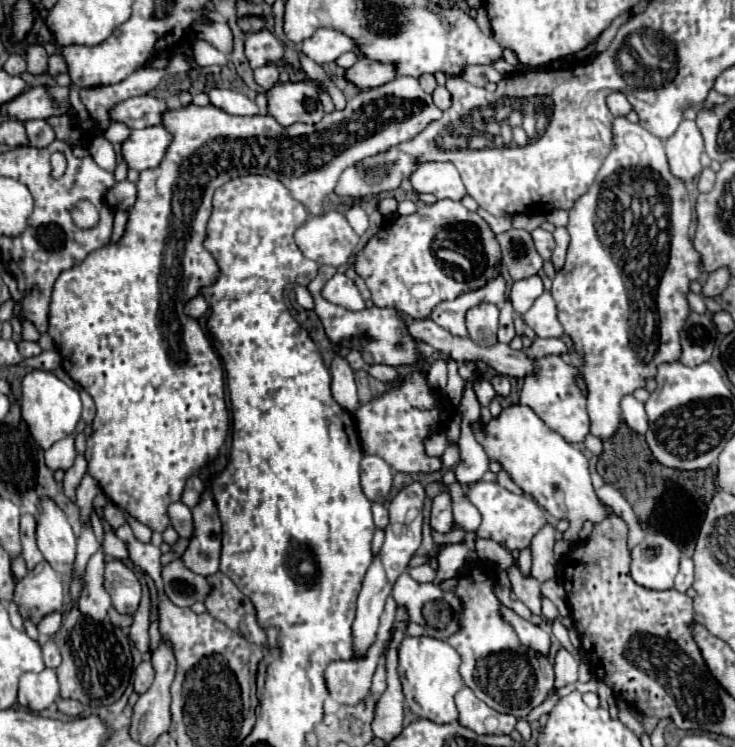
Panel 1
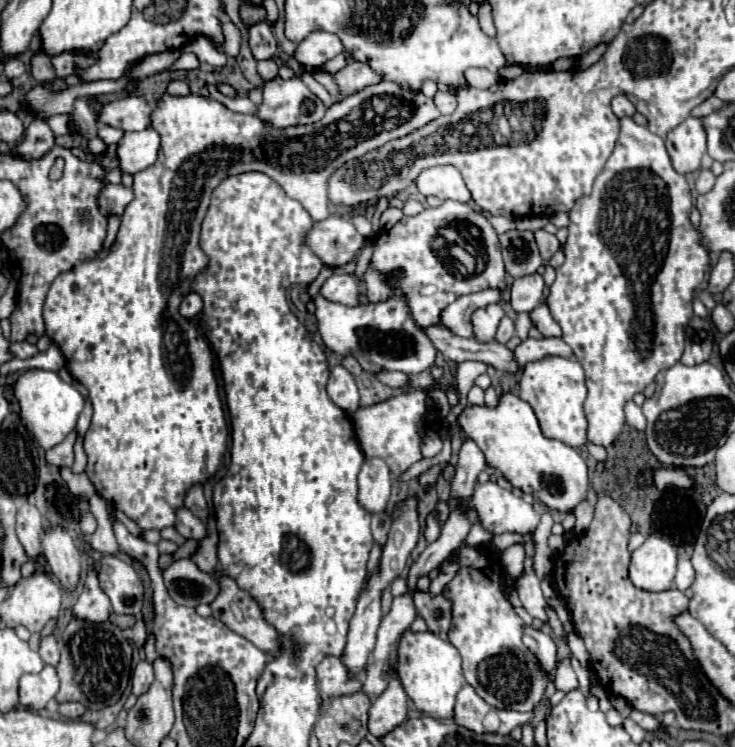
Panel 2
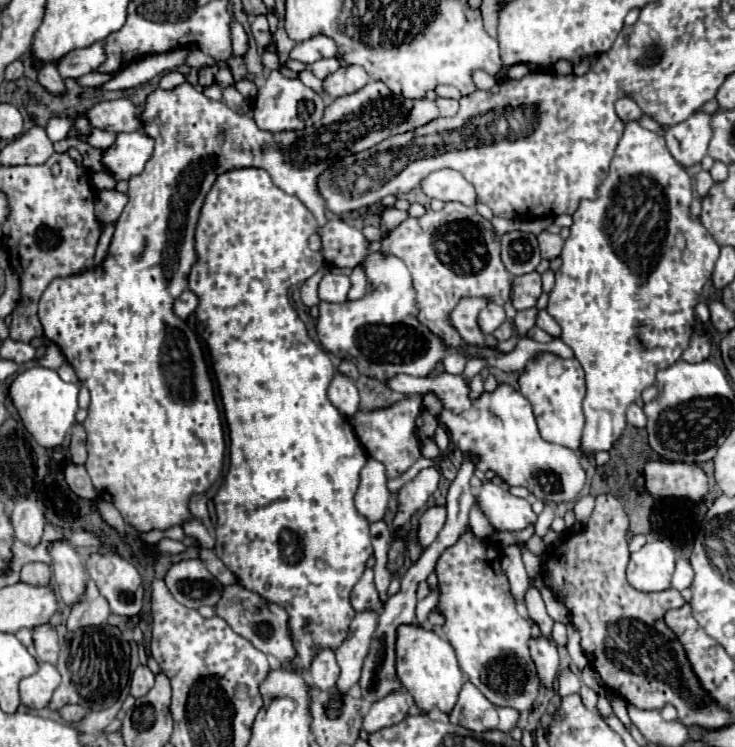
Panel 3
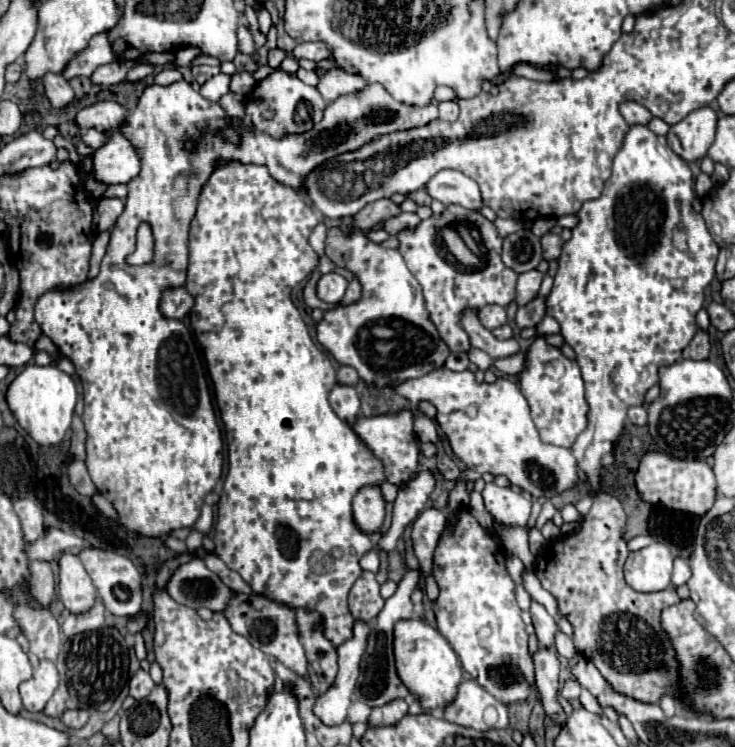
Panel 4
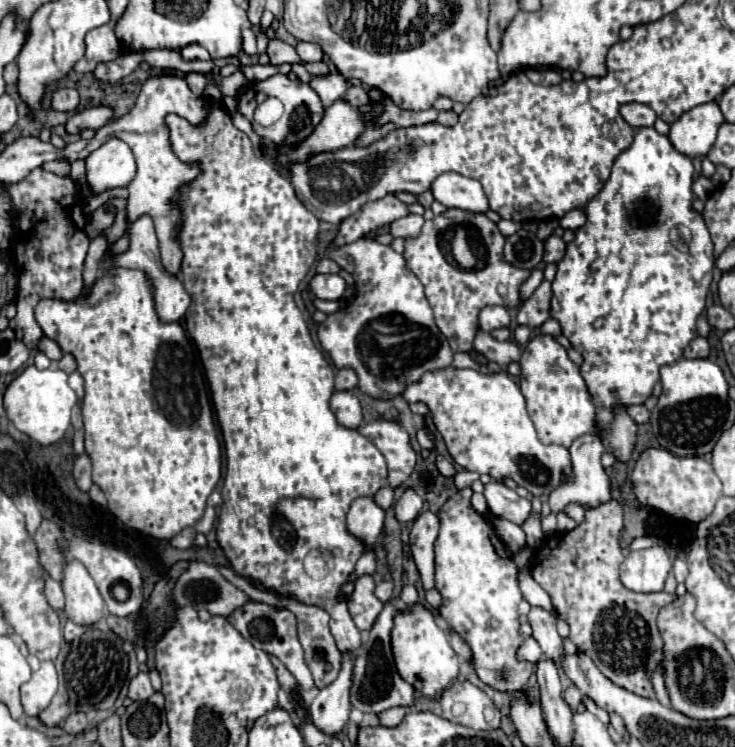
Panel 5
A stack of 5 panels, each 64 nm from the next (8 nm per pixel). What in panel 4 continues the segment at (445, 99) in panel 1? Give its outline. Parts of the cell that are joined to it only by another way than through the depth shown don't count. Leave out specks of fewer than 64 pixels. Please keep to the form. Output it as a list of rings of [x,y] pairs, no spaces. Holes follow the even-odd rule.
[[[440,102],[440,118],[446,122],[454,122],[458,118],[458,104],[456,102]]]

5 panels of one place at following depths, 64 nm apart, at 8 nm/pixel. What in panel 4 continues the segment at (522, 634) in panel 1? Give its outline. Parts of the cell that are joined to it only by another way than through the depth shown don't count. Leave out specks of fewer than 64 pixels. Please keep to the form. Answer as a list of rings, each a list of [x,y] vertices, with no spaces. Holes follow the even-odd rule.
[[[540,648],[534,656],[536,666],[536,686],[542,696],[542,706],[546,716],[554,722],[554,726],[564,728],[566,726],[566,712],[558,704],[558,656],[552,648]]]

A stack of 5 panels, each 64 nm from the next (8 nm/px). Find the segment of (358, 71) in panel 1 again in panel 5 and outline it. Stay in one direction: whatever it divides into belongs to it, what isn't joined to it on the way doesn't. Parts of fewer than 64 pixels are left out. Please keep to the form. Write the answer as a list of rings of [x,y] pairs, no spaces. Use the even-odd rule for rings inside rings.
[[[334,72],[328,76],[314,76],[310,80],[310,88],[314,88],[314,92],[318,92],[322,106],[328,108],[332,102],[336,102],[344,96],[344,92],[350,88],[350,84],[346,82],[346,78],[342,74]]]

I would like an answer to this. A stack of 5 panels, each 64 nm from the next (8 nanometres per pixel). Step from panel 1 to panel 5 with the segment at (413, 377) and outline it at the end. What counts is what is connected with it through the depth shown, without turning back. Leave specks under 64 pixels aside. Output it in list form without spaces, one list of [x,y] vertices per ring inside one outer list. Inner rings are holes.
[[[370,422],[364,428],[358,428],[386,458],[388,464],[388,482],[392,488],[400,486],[416,464],[416,452],[410,446],[408,434],[396,422]]]

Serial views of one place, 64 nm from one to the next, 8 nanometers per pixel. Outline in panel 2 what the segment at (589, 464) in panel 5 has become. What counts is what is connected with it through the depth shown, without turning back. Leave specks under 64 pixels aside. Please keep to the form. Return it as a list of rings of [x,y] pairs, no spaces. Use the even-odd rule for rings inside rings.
[[[622,118],[620,124],[620,138],[606,168],[596,178],[592,194],[580,198],[570,210],[570,234],[562,246],[566,260],[556,270],[556,280],[548,296],[550,314],[564,332],[562,340],[574,350],[586,372],[586,440],[604,448],[624,428],[624,404],[654,382],[660,370],[680,360],[686,324],[694,316],[692,298],[710,268],[710,252],[688,218],[692,208],[690,186],[686,176],[674,170],[664,138],[638,126],[632,118]]]

